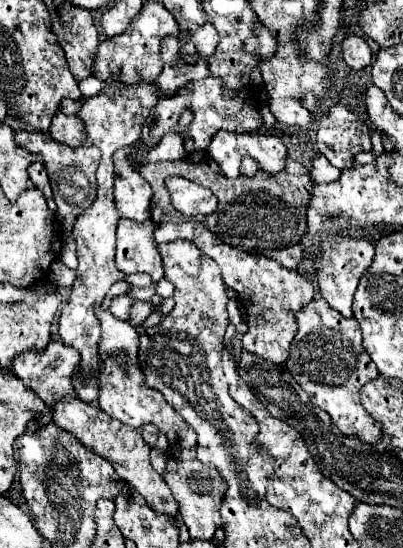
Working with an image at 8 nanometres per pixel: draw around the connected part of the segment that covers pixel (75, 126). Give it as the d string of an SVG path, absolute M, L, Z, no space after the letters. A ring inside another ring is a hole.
M57 110L53 122L51 122L51 128L49 128L49 134L57 140L57 142L63 142L71 148L79 148L83 146L85 142L85 134L83 134L83 124L77 116L67 116L63 114L61 110Z

